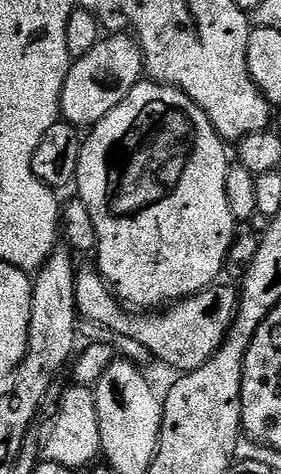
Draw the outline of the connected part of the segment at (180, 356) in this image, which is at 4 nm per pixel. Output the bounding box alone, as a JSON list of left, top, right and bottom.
[76,269,240,372]

